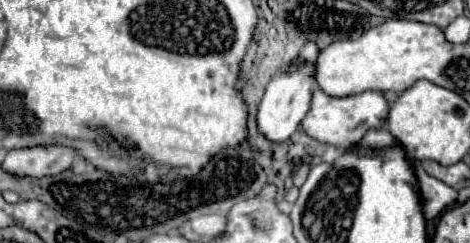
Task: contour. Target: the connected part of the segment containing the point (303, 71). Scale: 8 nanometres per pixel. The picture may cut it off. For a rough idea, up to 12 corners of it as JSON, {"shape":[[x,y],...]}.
{"shape":[[319,47],[299,57],[309,63],[281,71],[257,109],[257,129],[283,143],[299,129],[315,85]]}

